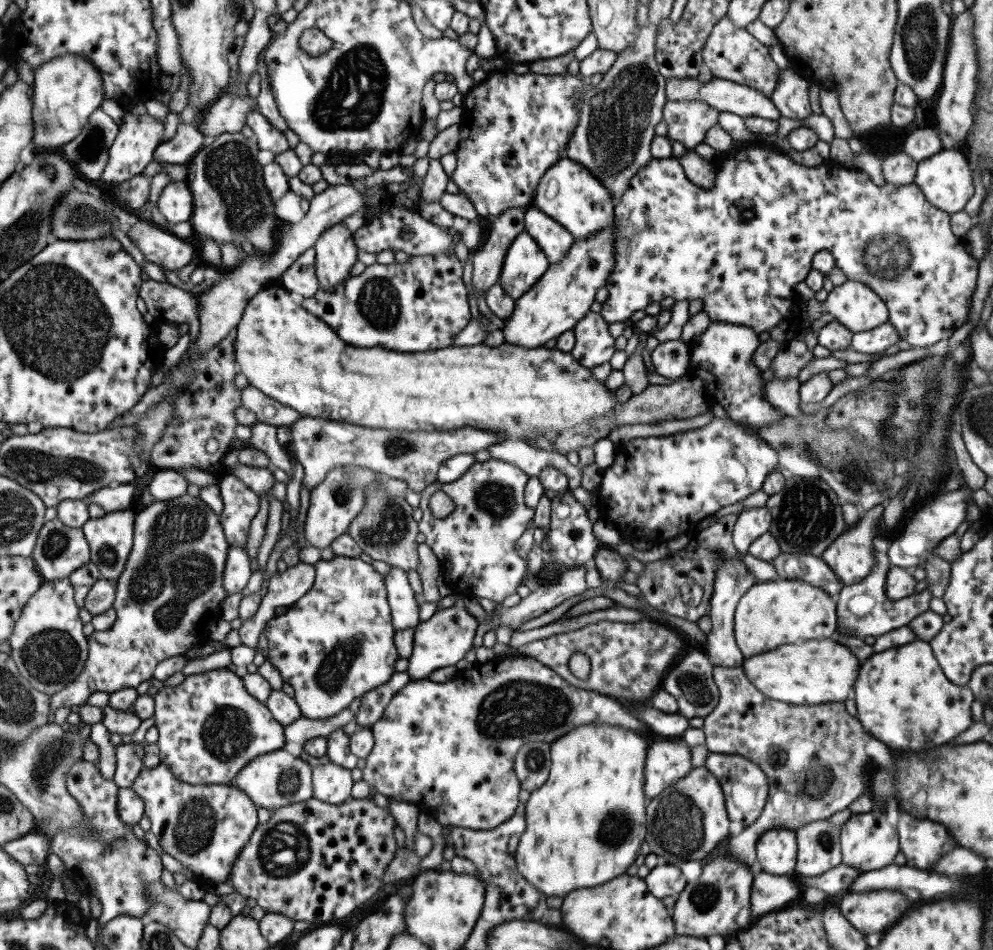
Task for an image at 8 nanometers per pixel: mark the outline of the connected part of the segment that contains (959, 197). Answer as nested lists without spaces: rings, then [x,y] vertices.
[[[942,149],[921,160],[916,164],[913,183],[919,187],[925,201],[949,214],[963,210],[963,206],[973,194],[973,182],[967,156],[959,149]]]

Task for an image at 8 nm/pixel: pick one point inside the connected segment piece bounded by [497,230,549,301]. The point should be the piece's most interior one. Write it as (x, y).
(524, 262)

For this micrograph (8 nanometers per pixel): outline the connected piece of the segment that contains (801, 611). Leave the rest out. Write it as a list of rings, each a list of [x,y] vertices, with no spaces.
[[[773,578],[757,582],[740,596],[732,620],[733,639],[742,658],[763,654],[781,644],[795,640],[829,638],[837,634],[836,601],[822,588],[811,586],[793,578]]]

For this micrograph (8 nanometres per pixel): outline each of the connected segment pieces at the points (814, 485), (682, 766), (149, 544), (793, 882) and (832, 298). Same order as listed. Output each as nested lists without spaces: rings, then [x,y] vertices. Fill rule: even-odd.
[[[792,475],[785,479],[779,492],[769,496],[764,508],[767,508],[771,518],[768,534],[776,538],[780,553],[820,558],[827,545],[845,530],[841,507],[835,500],[835,494],[819,477],[801,478]]]
[[[681,740],[651,741],[644,762],[645,800],[653,798],[691,770],[691,753],[687,744]]]
[[[183,493],[182,496],[177,496],[172,500],[154,501],[149,506],[142,506],[135,509],[133,522],[133,537],[132,548],[129,552],[127,561],[125,562],[123,571],[120,577],[116,578],[115,596],[113,599],[112,609],[115,612],[115,620],[113,625],[108,630],[101,632],[93,630],[90,636],[86,636],[86,644],[88,646],[87,659],[85,665],[75,677],[75,680],[67,683],[61,690],[51,695],[49,699],[49,706],[55,708],[65,708],[65,706],[81,706],[85,704],[85,699],[93,692],[115,692],[120,688],[135,688],[140,682],[148,681],[152,678],[152,672],[155,665],[166,658],[183,655],[186,650],[191,649],[195,645],[203,645],[209,641],[209,630],[213,627],[217,620],[221,619],[221,610],[219,609],[219,602],[226,597],[227,592],[223,588],[223,570],[226,560],[226,553],[228,552],[228,544],[222,534],[222,527],[219,523],[219,518],[214,514],[201,500],[197,497],[189,496]]]
[[[756,870],[752,880],[749,909],[753,920],[765,913],[781,910],[789,900],[802,893],[795,875],[777,875]]]
[[[846,280],[833,287],[822,303],[826,312],[852,333],[878,327],[888,320],[885,303],[867,285],[857,281]]]

